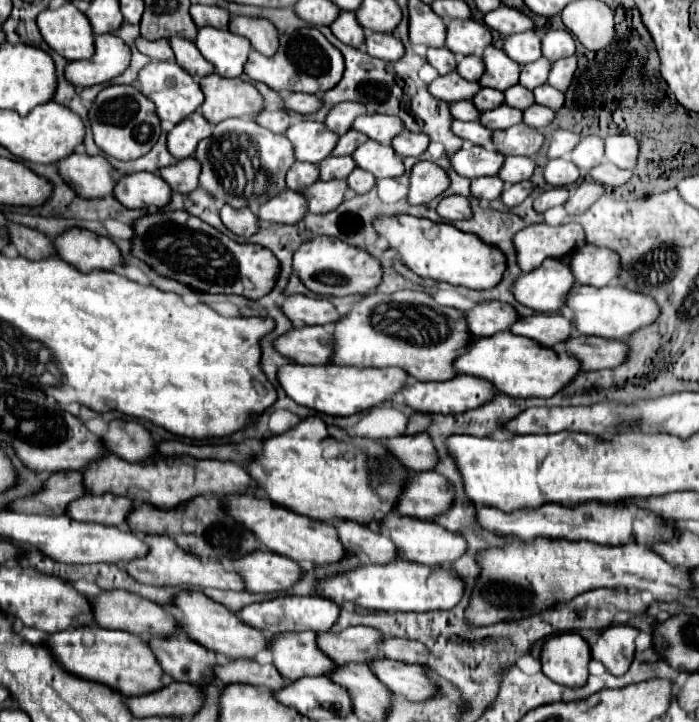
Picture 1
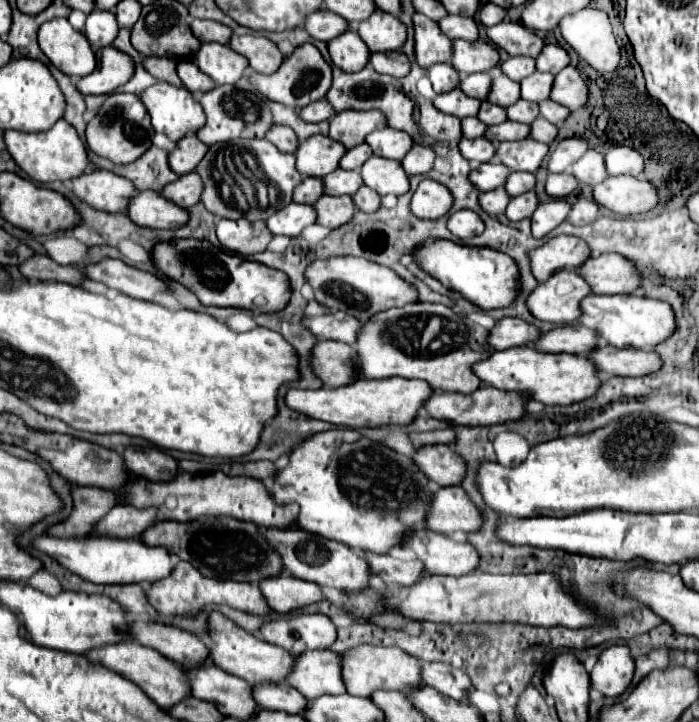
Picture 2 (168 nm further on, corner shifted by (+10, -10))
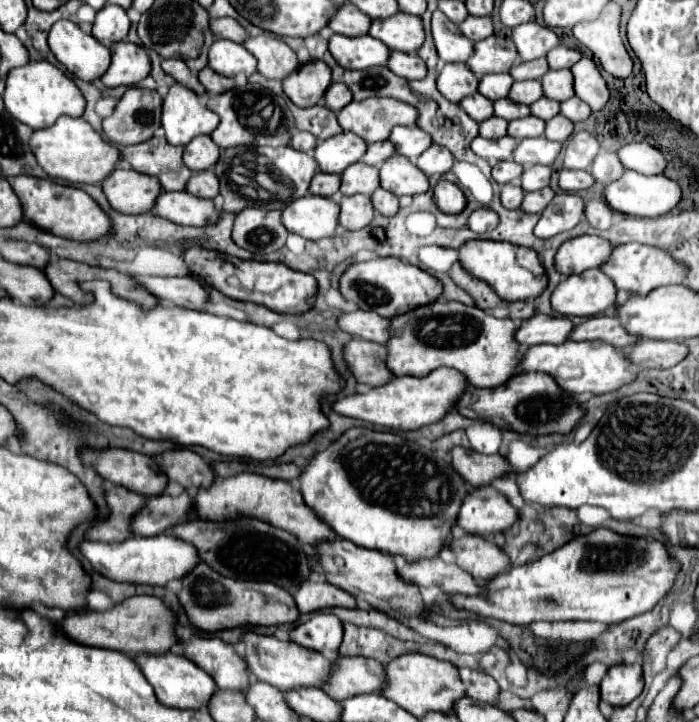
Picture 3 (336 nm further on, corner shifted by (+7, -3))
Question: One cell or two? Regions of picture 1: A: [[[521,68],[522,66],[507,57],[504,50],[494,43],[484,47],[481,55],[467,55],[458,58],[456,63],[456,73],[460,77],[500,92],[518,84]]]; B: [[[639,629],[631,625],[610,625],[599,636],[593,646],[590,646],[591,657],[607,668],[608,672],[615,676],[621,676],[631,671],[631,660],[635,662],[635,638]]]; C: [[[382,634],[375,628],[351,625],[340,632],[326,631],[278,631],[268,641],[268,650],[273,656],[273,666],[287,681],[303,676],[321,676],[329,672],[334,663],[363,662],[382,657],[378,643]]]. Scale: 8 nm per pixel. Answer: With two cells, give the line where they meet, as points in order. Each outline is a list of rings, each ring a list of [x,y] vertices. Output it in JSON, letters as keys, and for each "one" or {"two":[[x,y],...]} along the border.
{"A":{"two":[[481,55],[480,59],[483,64],[483,70],[478,81]]},"B":"one","C":{"two":[[316,633],[315,644],[333,663]]}}

